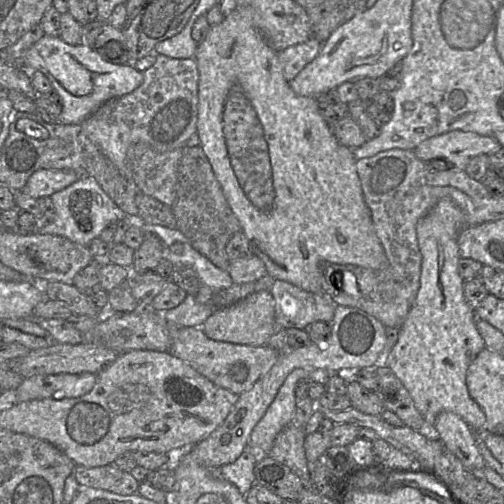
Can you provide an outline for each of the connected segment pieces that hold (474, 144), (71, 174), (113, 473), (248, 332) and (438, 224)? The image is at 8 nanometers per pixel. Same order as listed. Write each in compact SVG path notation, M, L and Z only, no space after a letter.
M453 130L424 140L413 151L424 162L442 159L450 168L465 170L473 157L489 155L501 148L493 136Z
M40 169L27 180L22 192L34 199L50 197L82 177L73 170Z
M76 466L75 478L81 488L101 489L123 496L137 494L140 485L129 472L114 466Z
M269 290L255 292L240 302L216 310L201 327L212 340L249 346L267 345L274 330L275 300Z
M444 198L441 199L430 211L429 213L421 218L416 225L417 240L418 246L422 255L422 267L421 267L421 278L420 278L420 288L417 293L416 299L413 306L411 307L409 314L403 324L399 329L399 336L396 344L388 352L387 355L384 355L382 360L379 362L378 366L387 366L389 367L396 377L401 381L406 390L408 391L410 397L412 398L416 409L423 417L423 425L419 429L422 435L428 439L439 439L438 433L435 429L434 423L436 416L443 412L453 412L460 416L476 433L484 433L484 426L486 423L486 417L483 410L480 406L471 398L469 391L466 385L466 373L470 364L474 361L477 355L485 348L485 342L477 330L476 320L477 317L474 313L474 309L470 307L468 302L465 299L463 285L464 280L461 278L458 271L459 260L461 259L459 255L458 248L458 234L465 227L465 216L461 209L450 199Z

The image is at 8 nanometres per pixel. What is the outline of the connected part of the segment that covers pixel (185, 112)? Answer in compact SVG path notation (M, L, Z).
M157 54L154 64L143 72L141 85L131 93L103 103L80 123L82 131L131 180L126 155L132 144L143 142L158 151L170 151L185 147L190 136L196 133L198 80L194 58L175 59Z

